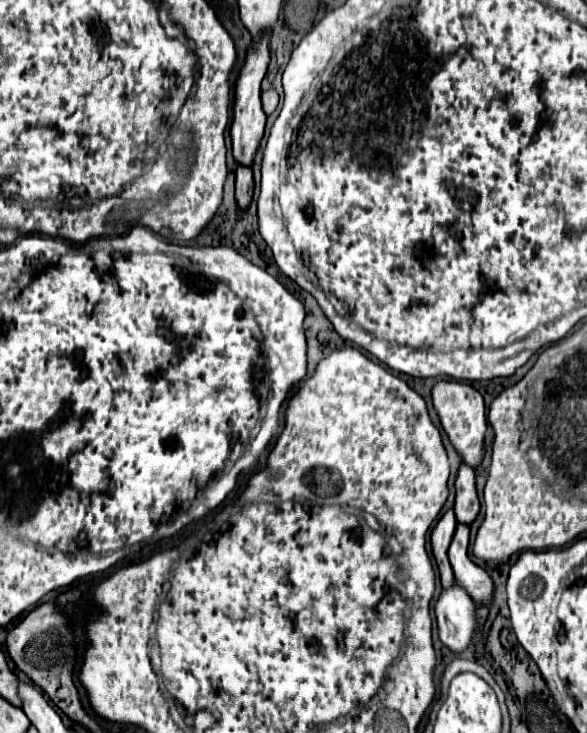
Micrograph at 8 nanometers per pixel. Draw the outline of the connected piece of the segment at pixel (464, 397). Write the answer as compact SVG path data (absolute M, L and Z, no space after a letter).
M438 380L432 388L432 404L440 416L442 428L448 434L452 446L470 466L478 466L484 454L484 434L486 434L486 408L484 398L470 384L458 380Z

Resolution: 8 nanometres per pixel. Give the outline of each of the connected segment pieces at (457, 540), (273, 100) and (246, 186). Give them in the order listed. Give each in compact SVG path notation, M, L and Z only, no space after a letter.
M458 524L450 550L448 550L448 558L450 564L454 568L454 576L456 580L468 590L470 598L474 602L490 602L490 594L494 594L494 584L492 578L488 576L488 572L480 566L476 566L470 558L468 558L468 534L470 534L470 526L466 524Z
M274 88L262 92L262 106L264 106L264 112L266 114L272 114L278 106L278 92Z
M240 164L236 168L236 202L238 202L240 208L246 208L250 204L250 200L252 200L252 186L254 186L252 170Z

